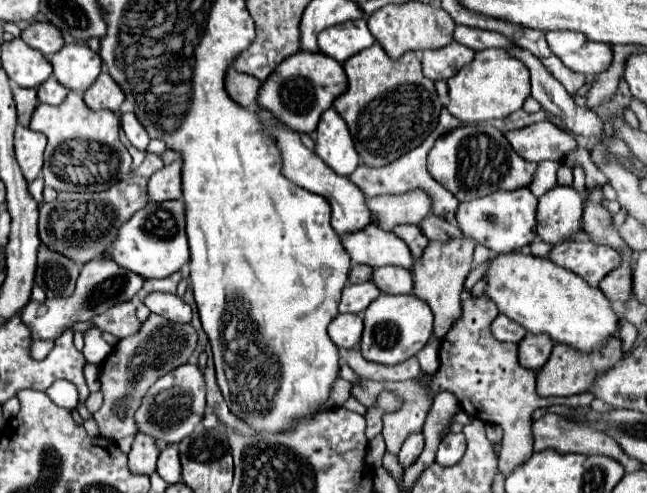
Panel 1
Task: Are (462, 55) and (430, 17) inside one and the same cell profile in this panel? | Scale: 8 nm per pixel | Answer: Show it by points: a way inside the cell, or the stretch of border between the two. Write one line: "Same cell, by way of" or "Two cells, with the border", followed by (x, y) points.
Two cells, with the border (420, 53), (427, 50), (441, 49), (442, 47), (449, 45), (453, 40)

